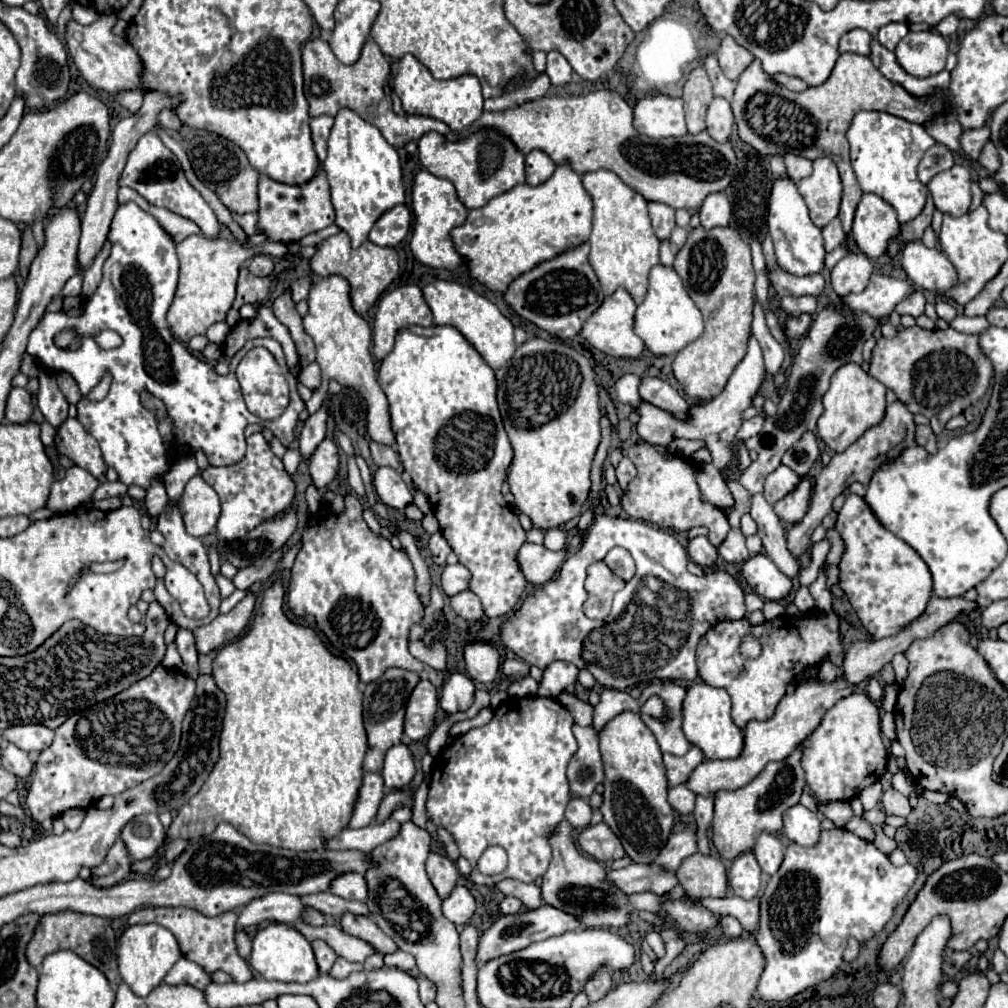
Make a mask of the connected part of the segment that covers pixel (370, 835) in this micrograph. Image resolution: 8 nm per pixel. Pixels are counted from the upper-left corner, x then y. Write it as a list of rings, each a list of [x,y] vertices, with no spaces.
[[[399,808],[393,816],[383,824],[369,824],[359,830],[343,830],[335,838],[325,840],[327,850],[367,850],[371,852],[375,846],[393,838],[399,832],[399,826],[411,818],[409,808]]]

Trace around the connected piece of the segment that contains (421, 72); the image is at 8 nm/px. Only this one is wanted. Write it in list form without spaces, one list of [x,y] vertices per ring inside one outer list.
[[[405,54],[399,60],[399,72],[393,78],[393,90],[401,98],[403,110],[407,114],[421,114],[435,120],[445,122],[453,132],[461,132],[471,126],[483,112],[483,96],[481,86],[475,74],[463,74],[461,78],[451,80],[435,80],[431,72],[411,54]]]

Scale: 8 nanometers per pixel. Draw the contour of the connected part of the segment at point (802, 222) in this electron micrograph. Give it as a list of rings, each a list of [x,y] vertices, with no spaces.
[[[789,176],[777,178],[773,182],[771,196],[769,196],[767,226],[769,226],[769,236],[773,240],[773,246],[775,246],[777,264],[783,270],[787,270],[795,276],[807,276],[807,274],[815,274],[823,268],[825,248],[823,248],[821,230],[811,222],[809,210],[803,202],[803,196],[799,194],[797,184]]]

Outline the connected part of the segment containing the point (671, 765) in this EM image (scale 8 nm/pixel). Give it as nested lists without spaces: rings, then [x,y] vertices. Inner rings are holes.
[[[691,748],[685,756],[673,756],[673,754],[663,754],[663,764],[667,770],[667,786],[677,786],[687,780],[687,776],[693,772],[693,768],[703,762],[703,754],[699,748]]]

